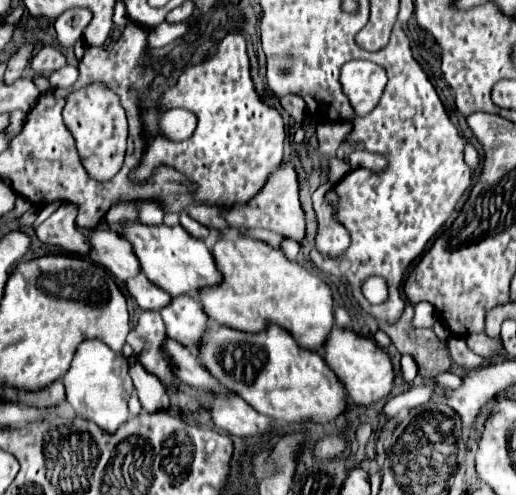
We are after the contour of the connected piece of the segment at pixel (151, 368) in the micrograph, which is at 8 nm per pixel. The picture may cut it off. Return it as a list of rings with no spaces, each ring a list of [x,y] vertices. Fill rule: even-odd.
[[[143,312],[137,326],[129,332],[127,342],[131,344],[137,362],[141,362],[145,370],[169,384],[171,380],[175,380],[175,376],[171,372],[169,360],[161,350],[165,338],[167,334],[159,312]]]

